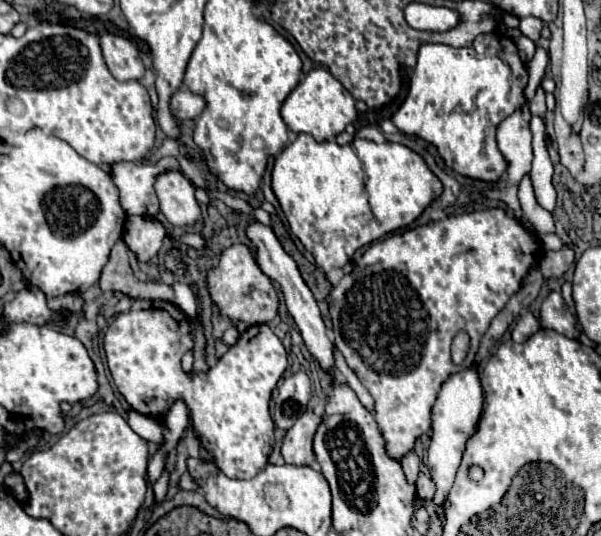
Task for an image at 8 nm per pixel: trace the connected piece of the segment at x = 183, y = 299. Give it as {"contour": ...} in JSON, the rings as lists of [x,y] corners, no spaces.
{"contour":[[[173,282],[173,290],[175,290],[175,300],[173,304],[189,316],[191,324],[193,324],[193,332],[195,332],[195,314],[197,314],[197,304],[195,304],[195,296],[191,292],[191,288],[187,284],[181,282]]]}

